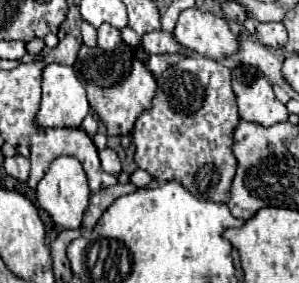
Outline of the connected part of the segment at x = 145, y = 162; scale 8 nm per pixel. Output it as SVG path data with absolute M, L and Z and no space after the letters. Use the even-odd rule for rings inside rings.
M191 55L171 65L157 79L157 83L159 87L153 99L153 109L145 111L145 115L141 115L133 127L135 161L139 169L145 169L157 181L179 181L193 195L201 195L201 199L227 203L237 167L237 159L233 155L233 129L239 123L235 103L237 97L231 87L231 69L215 59Z

